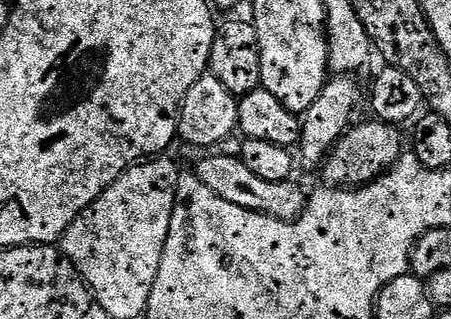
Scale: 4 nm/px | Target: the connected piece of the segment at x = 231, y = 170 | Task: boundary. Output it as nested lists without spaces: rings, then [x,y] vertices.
[[[234,153],[215,154],[212,158],[203,158],[196,166],[193,173],[201,180],[201,184],[213,188],[221,200],[229,200],[229,204],[237,204],[237,208],[249,208],[253,212],[268,214],[274,218],[281,218],[286,222],[299,217],[303,207],[307,205],[308,195],[303,194],[301,187],[295,180],[282,182],[281,180],[261,180],[255,175]]]

